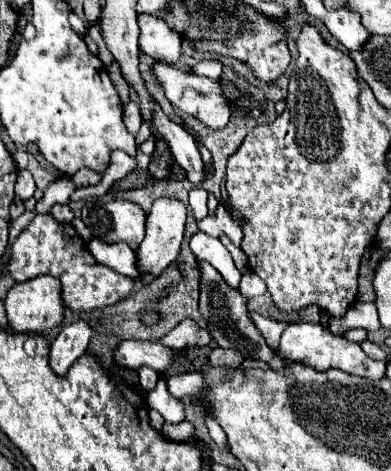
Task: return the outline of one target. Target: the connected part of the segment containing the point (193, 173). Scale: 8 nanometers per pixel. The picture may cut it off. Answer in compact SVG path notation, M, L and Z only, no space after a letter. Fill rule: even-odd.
M155 108L155 124L159 124L159 132L163 132L165 140L171 146L171 152L175 156L175 162L185 170L187 180L191 180L191 184L201 184L205 180L203 174L203 160L197 148L195 138L185 132L179 124L171 122L161 108Z

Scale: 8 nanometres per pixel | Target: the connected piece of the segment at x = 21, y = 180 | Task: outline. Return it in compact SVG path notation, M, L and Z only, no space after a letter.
M21 170L19 178L17 178L17 184L15 184L15 196L17 196L17 200L25 202L25 200L33 198L33 192L35 192L33 176L27 170Z

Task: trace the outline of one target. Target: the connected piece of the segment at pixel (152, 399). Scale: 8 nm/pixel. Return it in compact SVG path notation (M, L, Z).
M159 380L157 388L147 394L147 404L149 404L149 408L155 408L169 424L179 424L185 418L183 404L169 394L165 380Z

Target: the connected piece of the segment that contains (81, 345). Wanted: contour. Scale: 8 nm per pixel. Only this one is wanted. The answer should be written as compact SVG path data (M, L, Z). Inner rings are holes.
M83 320L69 324L59 332L49 350L49 366L57 376L65 376L71 364L85 354L91 334L91 328L87 328Z

